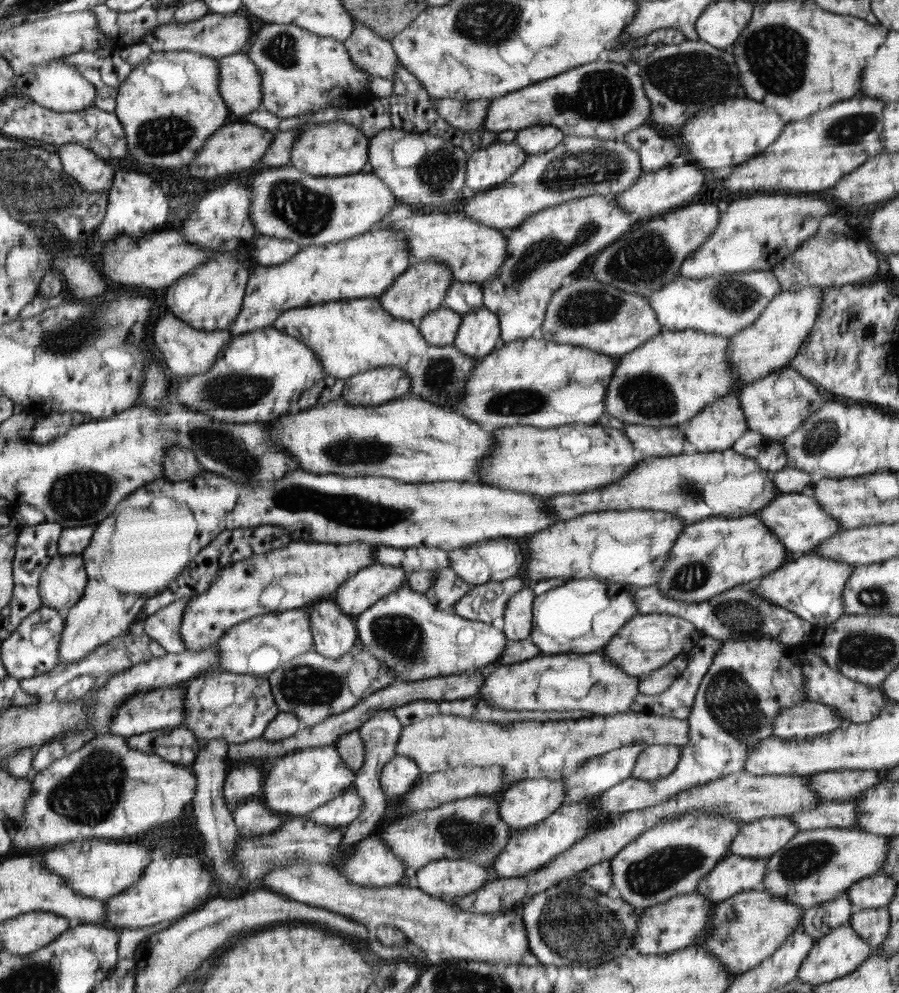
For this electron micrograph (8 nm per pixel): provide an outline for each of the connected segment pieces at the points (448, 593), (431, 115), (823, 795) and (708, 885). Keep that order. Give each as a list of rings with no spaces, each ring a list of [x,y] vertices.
[[[450,567],[435,568],[426,573],[426,576],[426,585],[422,588],[425,597],[432,606],[443,611],[452,611],[455,604],[462,600],[472,587],[468,582],[461,580]]]
[[[400,62],[395,70],[395,77],[392,80],[392,95],[387,98],[391,107],[391,121],[394,128],[401,128],[412,133],[428,132],[432,136],[441,136],[452,141],[456,146],[460,146],[464,131],[454,128],[448,124],[447,120],[434,109],[428,91],[421,85],[421,82]]]
[[[877,770],[828,771],[808,776],[808,786],[823,801],[854,801],[882,781]]]
[[[730,854],[701,880],[696,892],[715,904],[744,891],[761,890],[768,861]]]

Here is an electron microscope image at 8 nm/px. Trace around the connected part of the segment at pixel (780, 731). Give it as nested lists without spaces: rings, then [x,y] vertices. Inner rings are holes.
[[[804,701],[798,705],[786,707],[775,718],[773,736],[795,739],[816,738],[830,734],[833,730],[847,726],[838,710],[822,703]]]

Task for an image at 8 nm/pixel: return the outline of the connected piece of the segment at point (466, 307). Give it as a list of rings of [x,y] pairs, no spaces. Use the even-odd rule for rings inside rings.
[[[454,280],[447,297],[444,298],[443,307],[464,315],[485,309],[482,286]]]

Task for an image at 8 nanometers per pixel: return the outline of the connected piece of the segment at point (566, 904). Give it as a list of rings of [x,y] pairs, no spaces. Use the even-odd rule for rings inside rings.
[[[571,882],[565,888],[550,887],[530,896],[522,908],[522,917],[530,951],[540,964],[592,968],[631,948],[640,912],[622,897],[609,898],[591,886]]]

